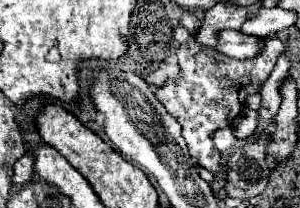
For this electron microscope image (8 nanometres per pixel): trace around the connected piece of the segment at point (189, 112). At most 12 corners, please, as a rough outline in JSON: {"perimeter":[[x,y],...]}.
{"perimeter":[[283,42],[251,60],[179,46],[183,74],[157,92],[191,158],[223,164],[211,134],[259,92]]}

